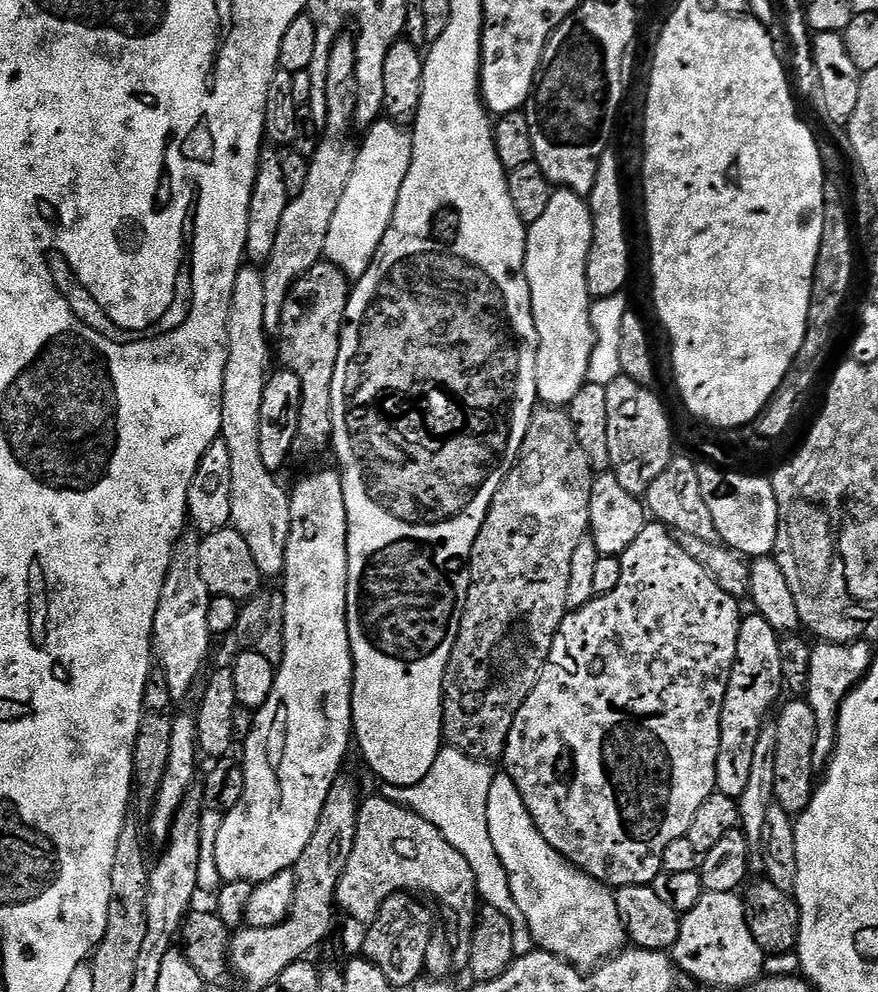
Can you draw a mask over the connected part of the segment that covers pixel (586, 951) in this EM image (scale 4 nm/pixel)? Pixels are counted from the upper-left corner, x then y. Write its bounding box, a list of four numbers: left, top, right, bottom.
[486,774,625,970]

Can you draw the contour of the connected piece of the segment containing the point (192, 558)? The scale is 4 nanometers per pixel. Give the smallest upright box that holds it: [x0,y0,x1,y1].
[152,547,210,701]

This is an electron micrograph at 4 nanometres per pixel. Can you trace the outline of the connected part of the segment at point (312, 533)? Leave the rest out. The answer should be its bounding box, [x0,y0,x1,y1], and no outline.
[212,466,354,884]

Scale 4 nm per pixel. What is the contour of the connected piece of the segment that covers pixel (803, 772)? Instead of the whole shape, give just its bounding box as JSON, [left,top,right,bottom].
[772,698,816,814]

